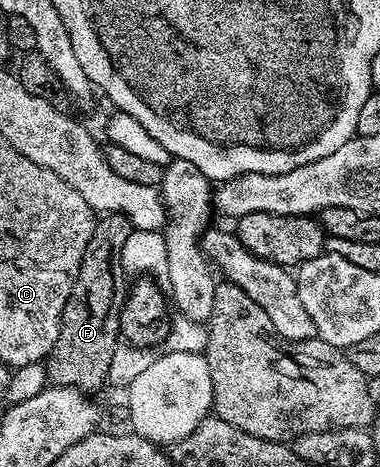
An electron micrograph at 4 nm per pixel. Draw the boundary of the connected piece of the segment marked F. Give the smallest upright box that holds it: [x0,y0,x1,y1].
[44,254,128,392]

